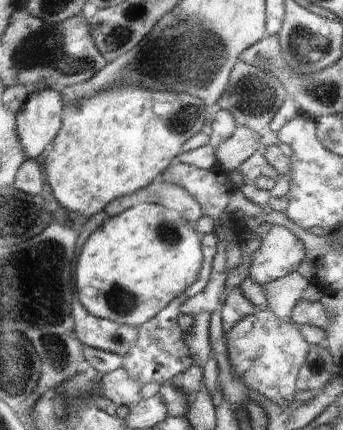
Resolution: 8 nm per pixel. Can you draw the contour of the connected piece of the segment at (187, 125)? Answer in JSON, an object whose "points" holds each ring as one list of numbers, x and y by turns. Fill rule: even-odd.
{"points":[[125,86,106,89,73,105,68,104,62,130,41,163,47,192,56,198,59,206,89,218,105,210,115,199,149,187,153,178,170,166,171,160,178,160,181,146,203,128,209,110,205,105,199,97,190,94,149,92]]}

